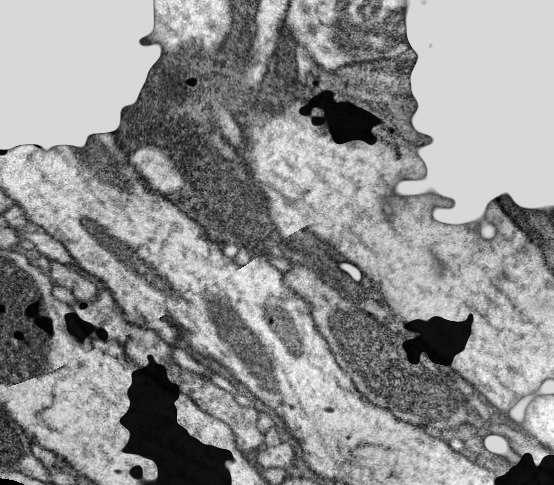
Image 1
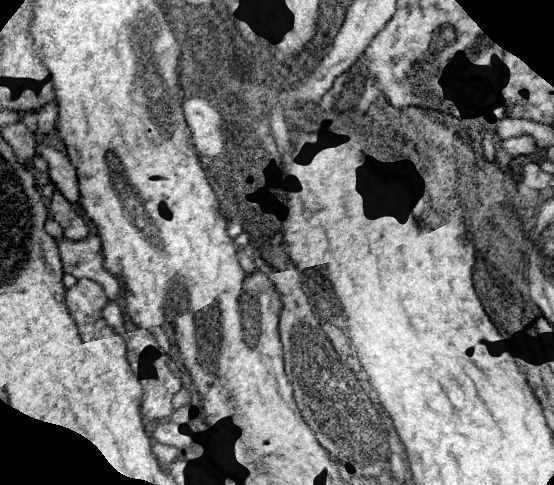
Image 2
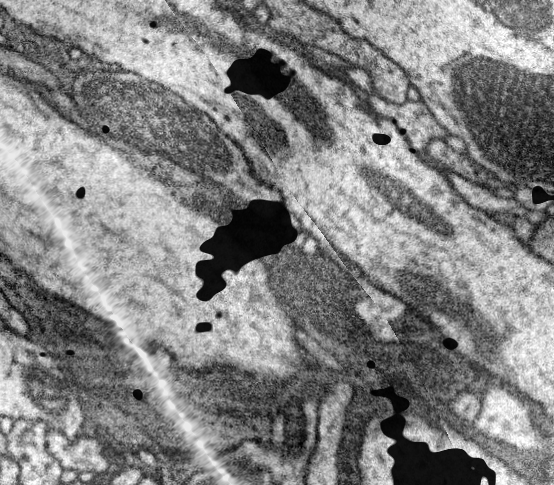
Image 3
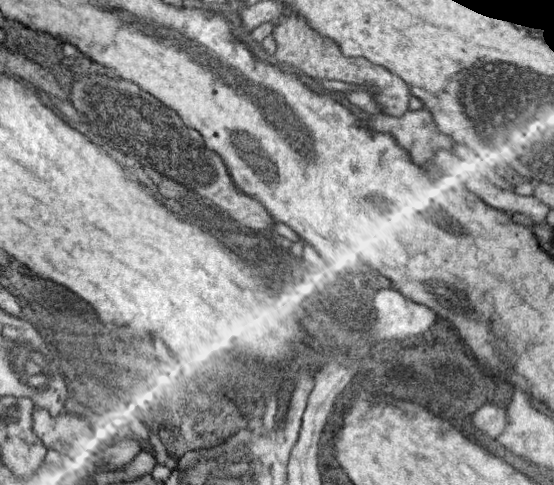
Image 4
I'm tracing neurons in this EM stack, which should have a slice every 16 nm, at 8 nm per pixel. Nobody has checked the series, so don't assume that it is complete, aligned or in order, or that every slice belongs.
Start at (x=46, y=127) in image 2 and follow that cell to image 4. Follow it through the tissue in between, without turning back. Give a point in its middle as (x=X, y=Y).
(x=544, y=234)

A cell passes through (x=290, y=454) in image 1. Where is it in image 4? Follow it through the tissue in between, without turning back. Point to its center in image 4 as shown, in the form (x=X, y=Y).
(x=269, y=10)

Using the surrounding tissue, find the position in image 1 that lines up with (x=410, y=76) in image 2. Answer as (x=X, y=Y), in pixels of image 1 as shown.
(x=331, y=39)

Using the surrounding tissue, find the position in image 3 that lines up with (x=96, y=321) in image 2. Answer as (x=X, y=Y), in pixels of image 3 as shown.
(x=367, y=65)

